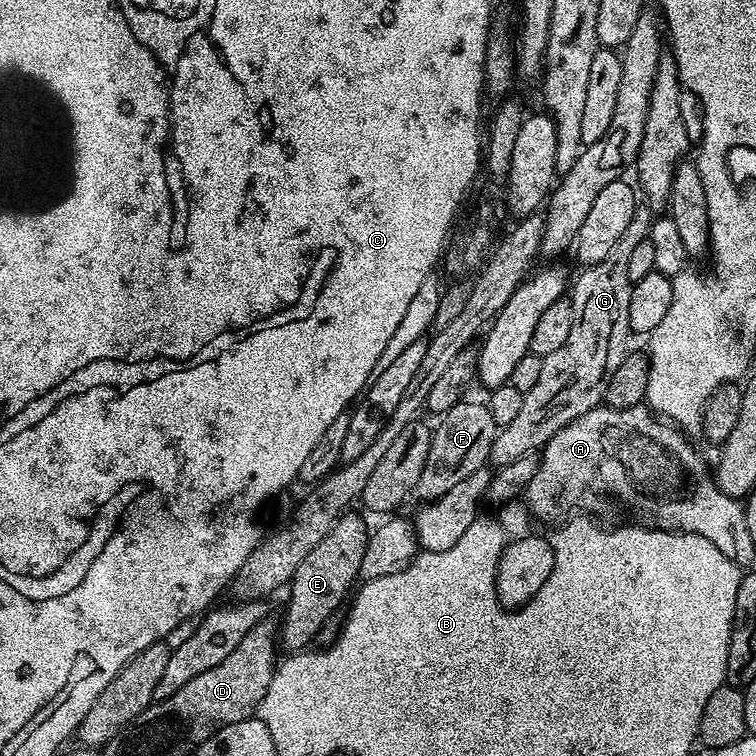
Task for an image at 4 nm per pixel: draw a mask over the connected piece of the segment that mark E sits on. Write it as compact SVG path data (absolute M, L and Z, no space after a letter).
M350 515L341 516L322 542L314 546L294 570L287 589L288 605L284 608L284 621L278 624L279 643L283 647L285 644L289 653L295 654L307 649L311 645L308 643L319 637L329 623L328 619L339 610L344 599L344 603L349 599L354 585L360 580L359 567L366 553L370 525L362 517Z

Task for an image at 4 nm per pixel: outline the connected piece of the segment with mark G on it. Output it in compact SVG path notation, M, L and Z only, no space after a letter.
M648 206L637 207L630 226L626 226L614 250L610 250L602 262L581 267L580 273L574 276L570 284L574 310L574 327L570 329L570 338L566 338L562 350L554 350L554 354L543 357L542 374L534 387L524 394L518 415L497 431L488 455L496 468L518 462L518 458L523 456L539 453L544 444L558 434L558 430L582 418L582 414L601 407L606 382L610 374L618 370L626 355L624 343L630 337L630 294L634 283L626 274L626 265L634 246L649 239L654 219L651 211L653 209Z

